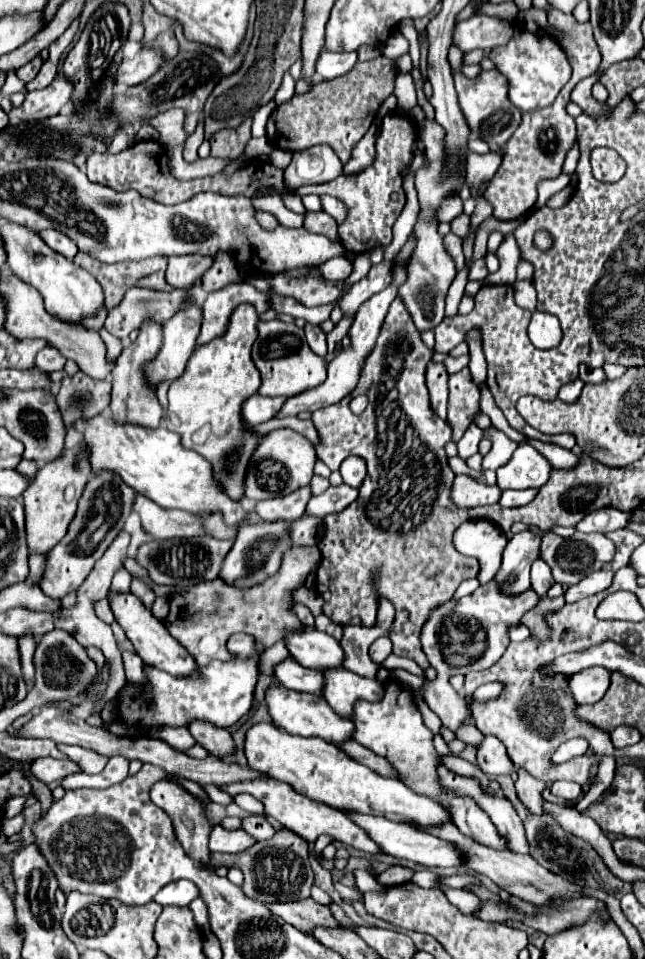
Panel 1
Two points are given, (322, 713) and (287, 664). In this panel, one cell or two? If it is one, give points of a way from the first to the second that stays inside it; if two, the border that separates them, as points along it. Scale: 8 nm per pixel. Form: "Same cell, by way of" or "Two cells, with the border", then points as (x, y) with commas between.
Two cells, with the border (281, 684), (284, 687), (287, 687), (288, 689), (299, 691), (300, 693), (309, 693), (310, 695), (323, 697)

